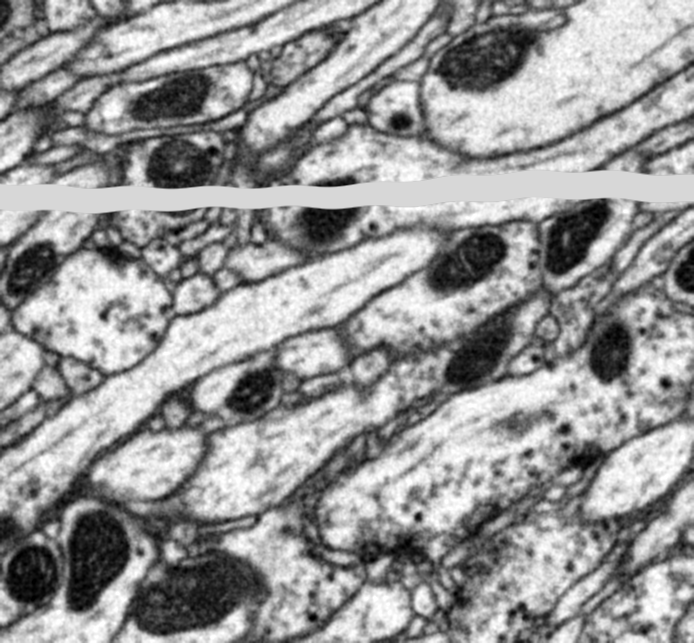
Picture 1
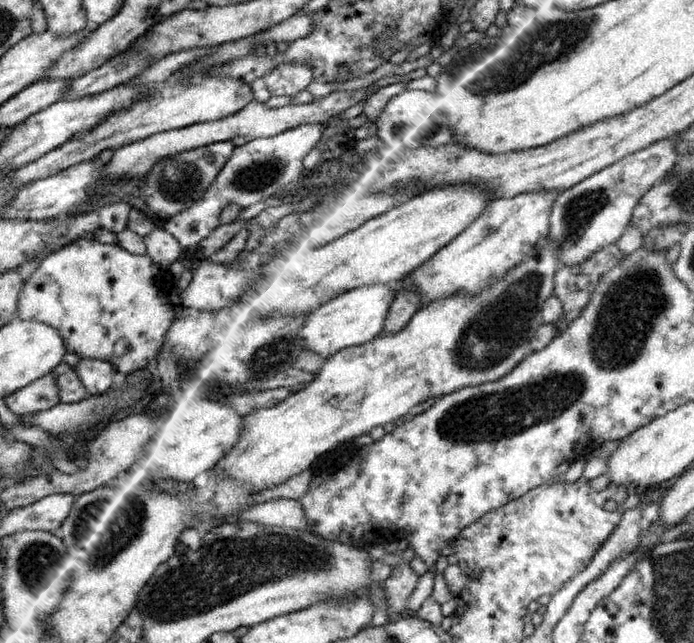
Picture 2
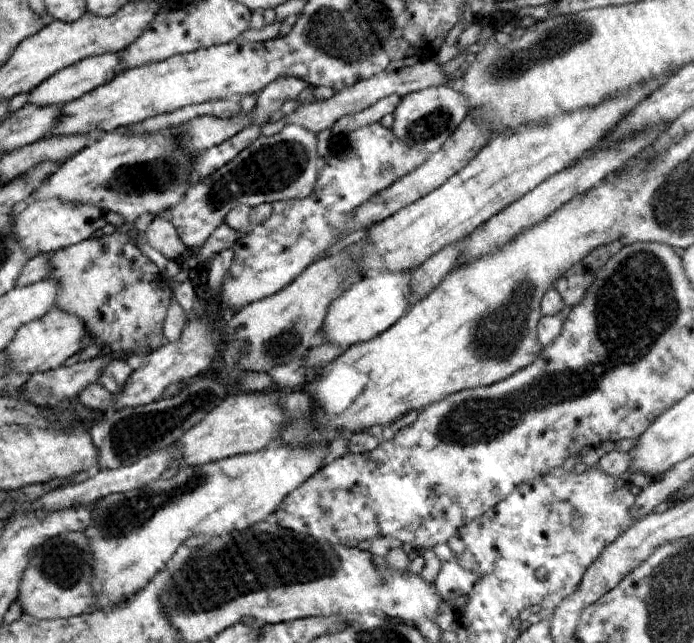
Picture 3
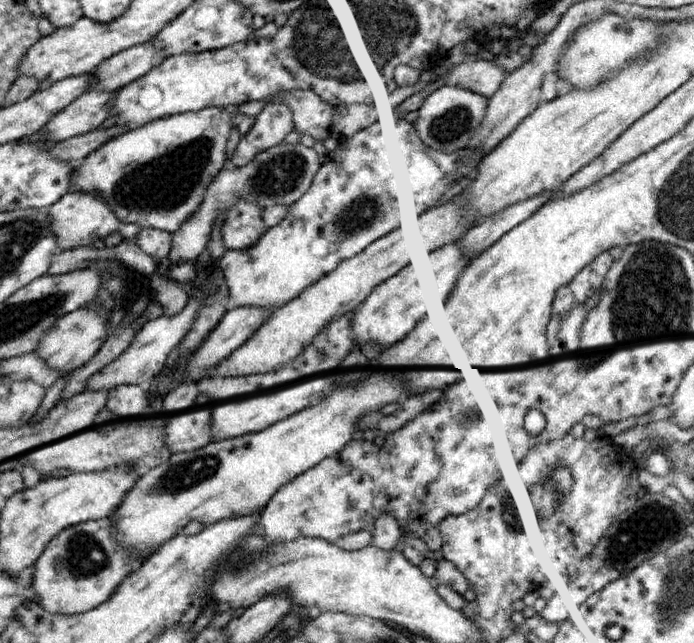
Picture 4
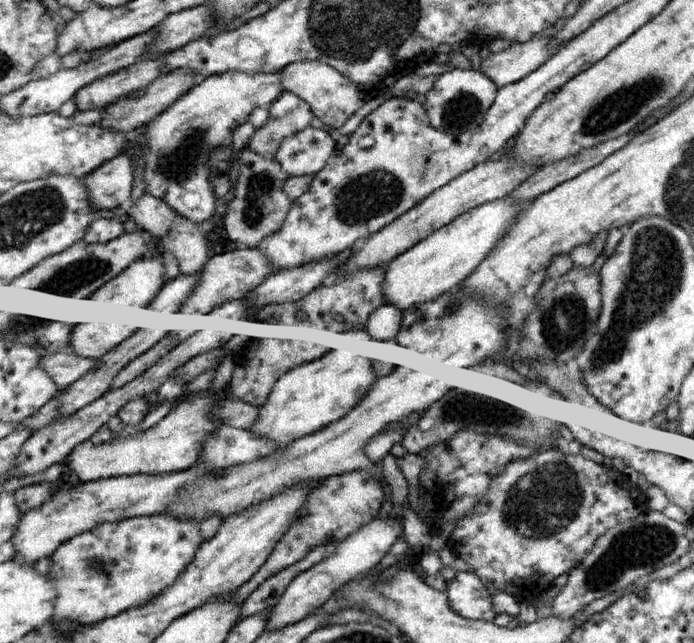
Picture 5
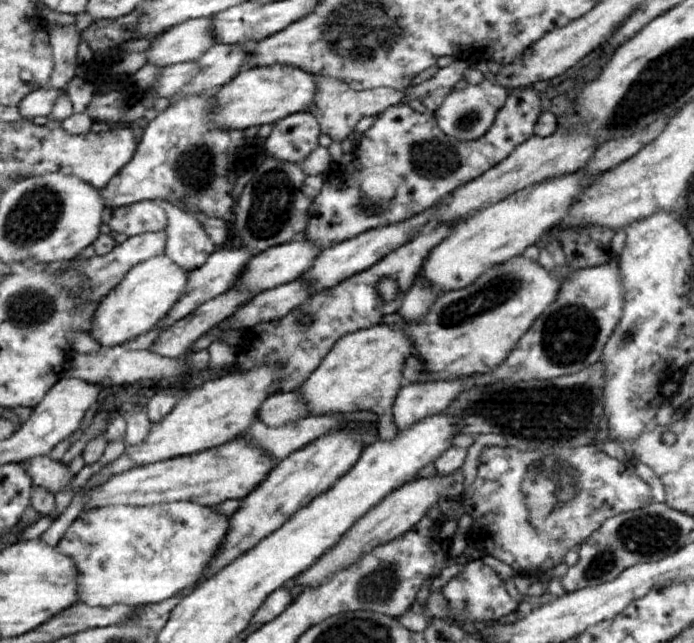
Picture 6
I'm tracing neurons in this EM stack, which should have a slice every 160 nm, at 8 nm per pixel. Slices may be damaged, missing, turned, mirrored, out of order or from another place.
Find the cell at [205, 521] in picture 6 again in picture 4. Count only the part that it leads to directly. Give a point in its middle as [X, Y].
[82, 568]

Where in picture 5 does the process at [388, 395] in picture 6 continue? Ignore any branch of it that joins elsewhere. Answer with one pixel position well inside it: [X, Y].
[306, 400]

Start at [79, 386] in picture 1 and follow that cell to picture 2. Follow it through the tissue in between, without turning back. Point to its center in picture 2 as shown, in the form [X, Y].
[97, 376]

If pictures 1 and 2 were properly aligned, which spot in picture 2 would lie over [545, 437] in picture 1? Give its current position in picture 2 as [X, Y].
[547, 429]

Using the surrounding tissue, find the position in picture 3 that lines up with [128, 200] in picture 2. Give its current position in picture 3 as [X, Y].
[130, 197]

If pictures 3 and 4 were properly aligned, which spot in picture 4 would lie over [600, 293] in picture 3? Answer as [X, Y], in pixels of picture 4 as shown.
[608, 300]

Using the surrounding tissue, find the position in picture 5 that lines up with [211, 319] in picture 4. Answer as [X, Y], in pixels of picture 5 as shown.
[217, 299]

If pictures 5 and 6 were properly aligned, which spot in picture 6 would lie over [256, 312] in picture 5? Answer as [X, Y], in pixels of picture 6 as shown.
[255, 317]

